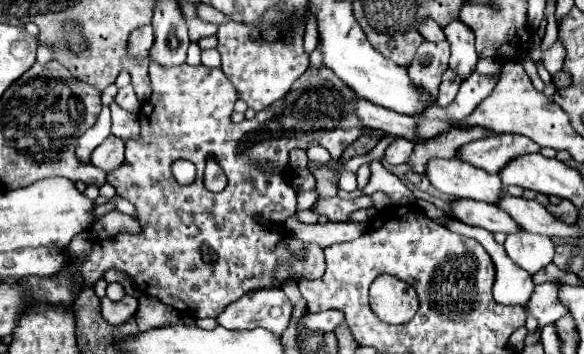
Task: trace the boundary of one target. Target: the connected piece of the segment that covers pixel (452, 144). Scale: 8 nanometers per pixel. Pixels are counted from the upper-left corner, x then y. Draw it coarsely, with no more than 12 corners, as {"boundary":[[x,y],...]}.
{"boundary":[[484,127],[450,129],[418,143],[412,171],[422,173],[432,157],[454,157],[472,139],[492,137]]}

